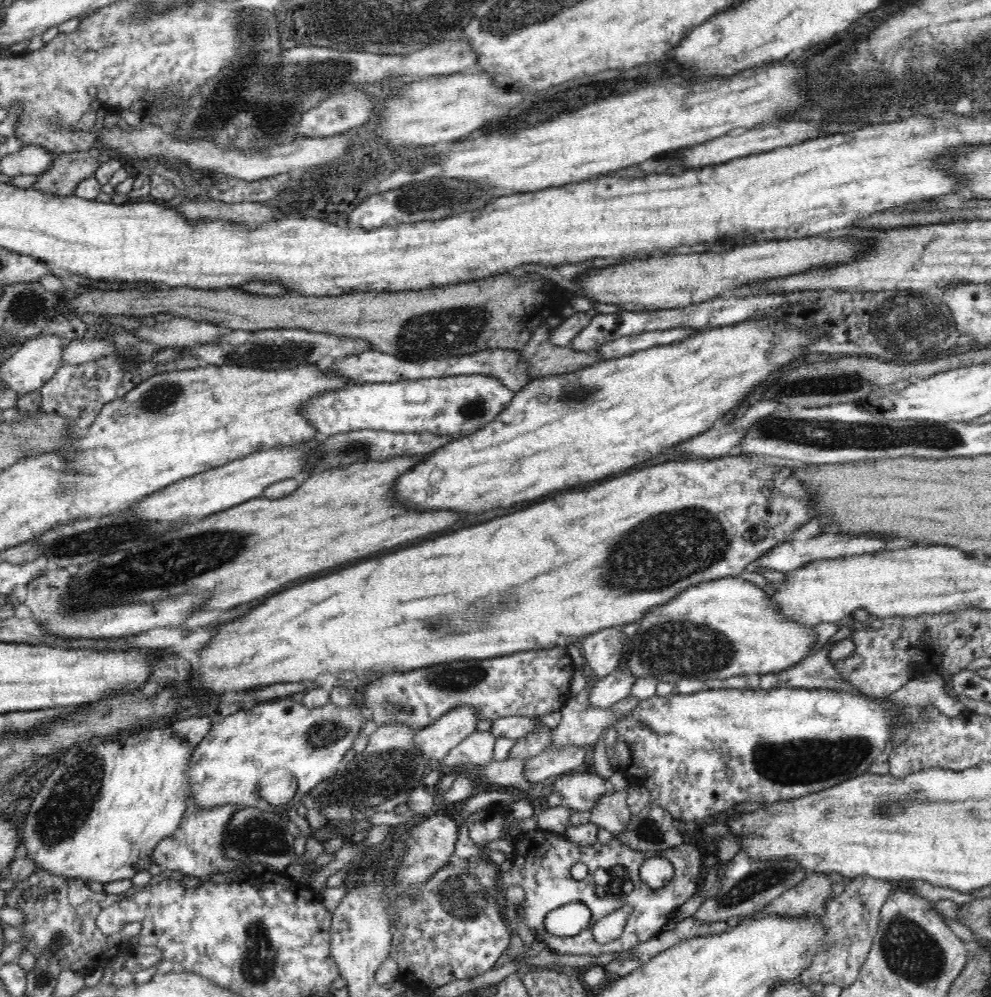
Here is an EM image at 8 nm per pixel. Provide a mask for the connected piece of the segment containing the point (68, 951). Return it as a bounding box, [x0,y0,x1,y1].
[2,874,127,980]

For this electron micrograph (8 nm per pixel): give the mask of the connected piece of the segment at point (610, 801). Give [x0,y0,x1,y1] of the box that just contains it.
[586,788,632,836]

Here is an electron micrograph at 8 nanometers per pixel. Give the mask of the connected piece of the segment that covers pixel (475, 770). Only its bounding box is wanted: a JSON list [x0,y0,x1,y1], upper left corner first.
[461,758,531,793]

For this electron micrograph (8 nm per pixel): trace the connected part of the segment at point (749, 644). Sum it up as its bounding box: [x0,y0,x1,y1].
[618,576,818,686]

